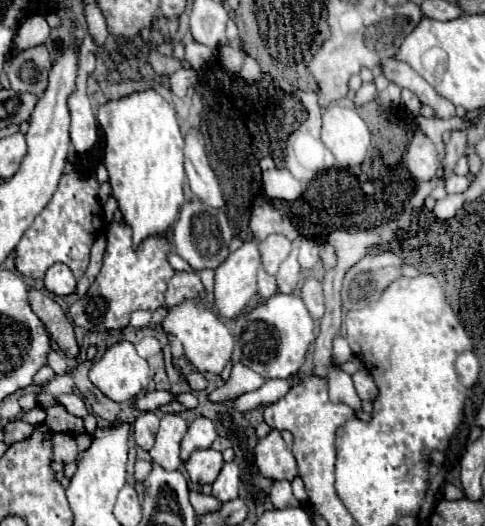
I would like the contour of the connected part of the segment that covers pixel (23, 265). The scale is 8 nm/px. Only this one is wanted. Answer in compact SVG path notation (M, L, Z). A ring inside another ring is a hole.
M64 174L60 178L58 190L48 202L48 206L36 216L34 224L26 230L20 244L16 246L16 268L20 274L30 276L34 280L44 278L46 270L56 264L64 262L76 278L84 274L88 268L90 246L96 240L96 228L92 222L92 214L102 210L98 202L98 182L96 178L82 178L80 174Z

